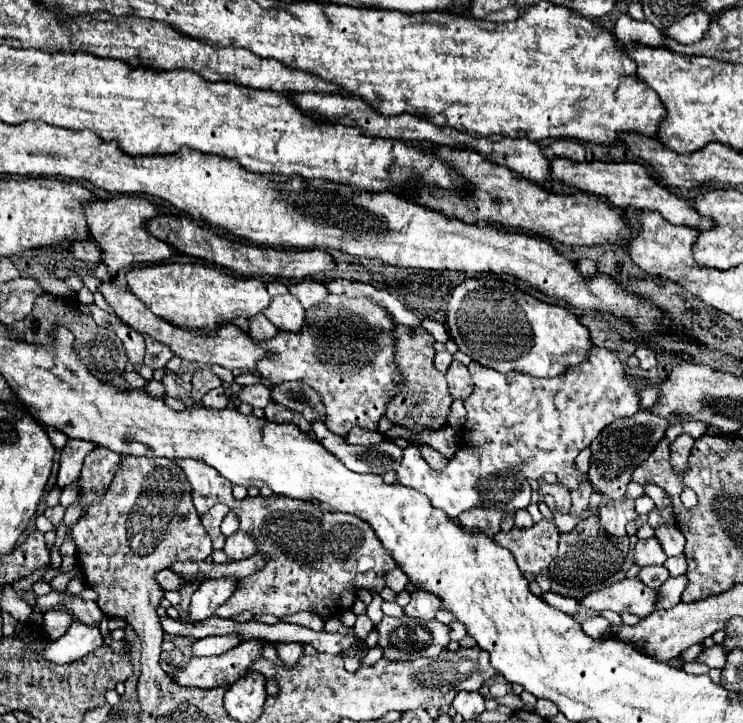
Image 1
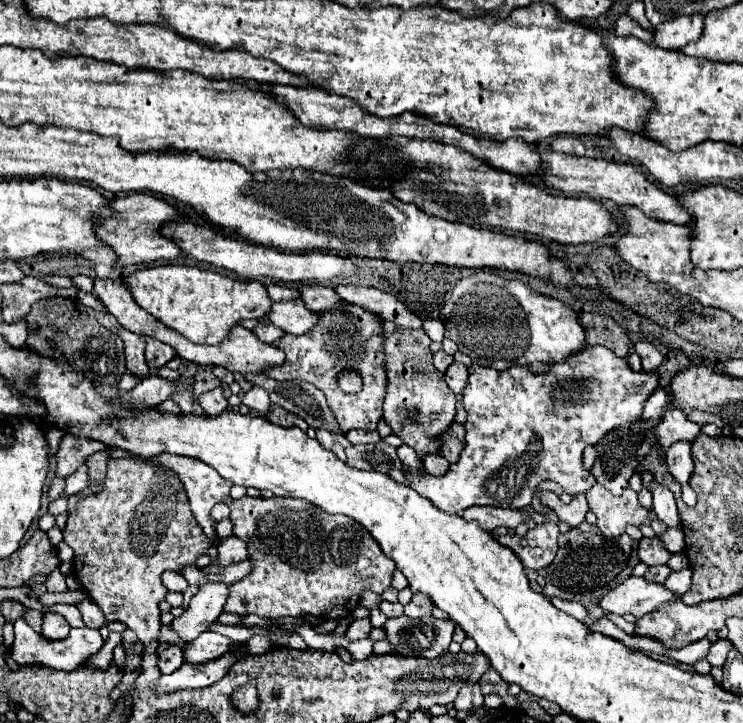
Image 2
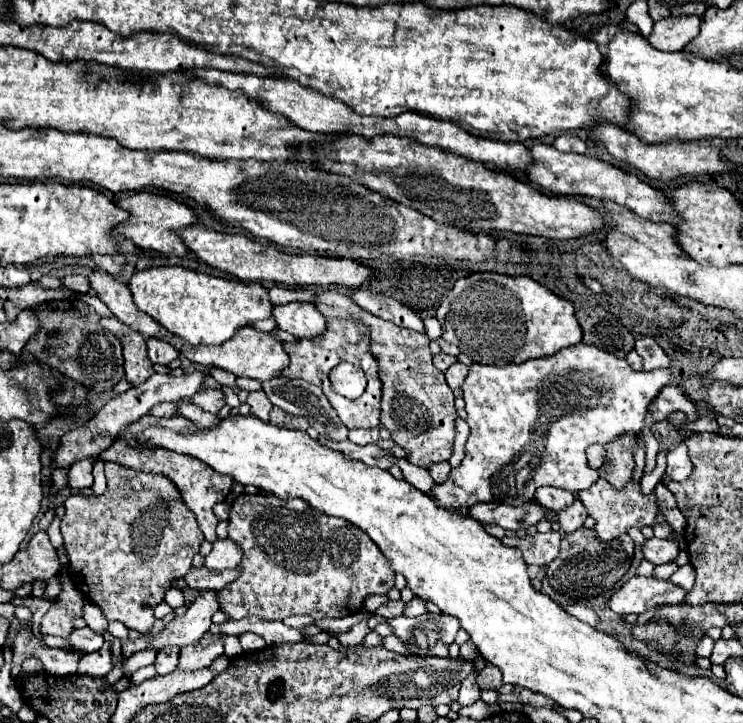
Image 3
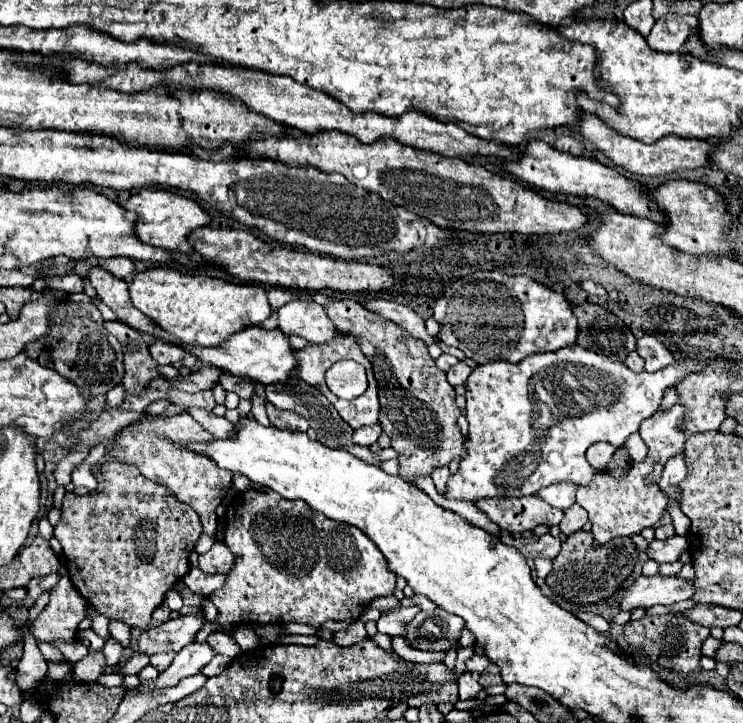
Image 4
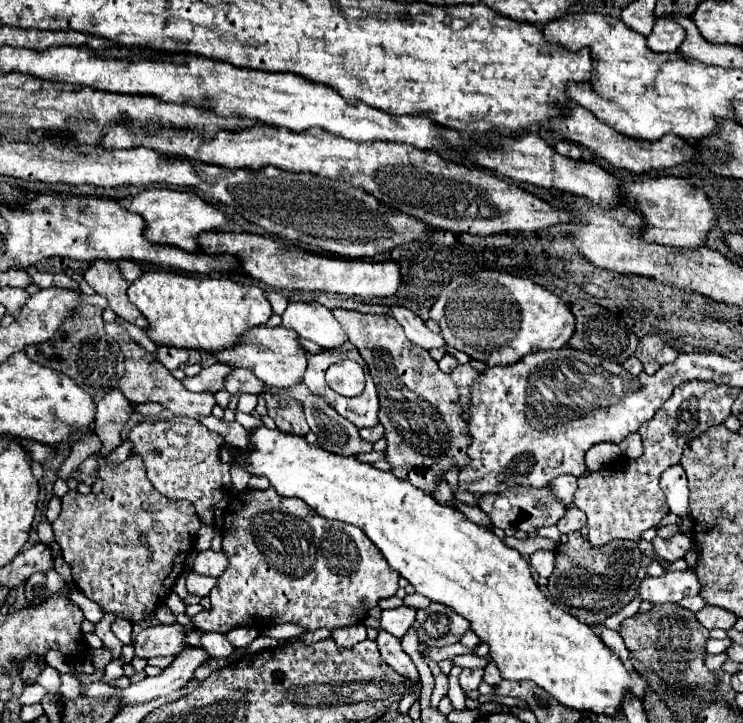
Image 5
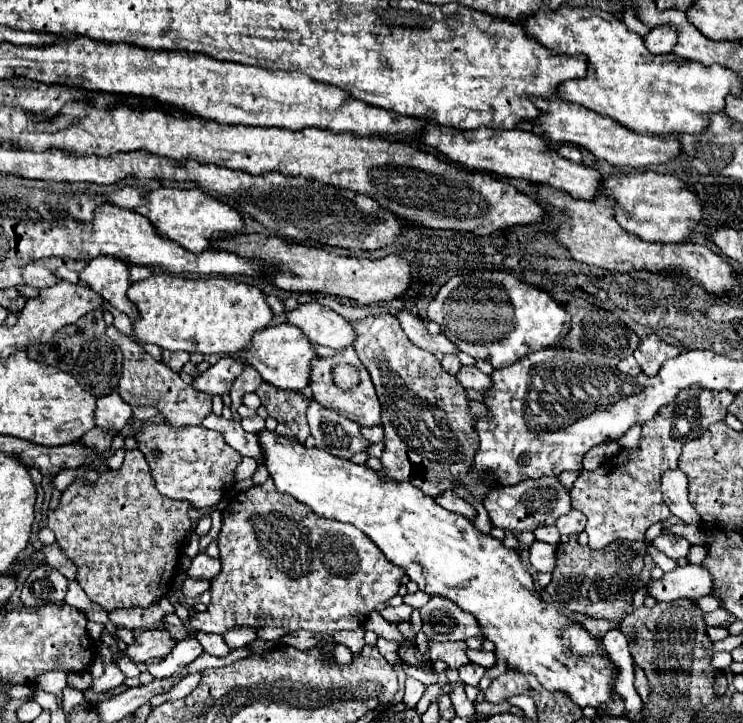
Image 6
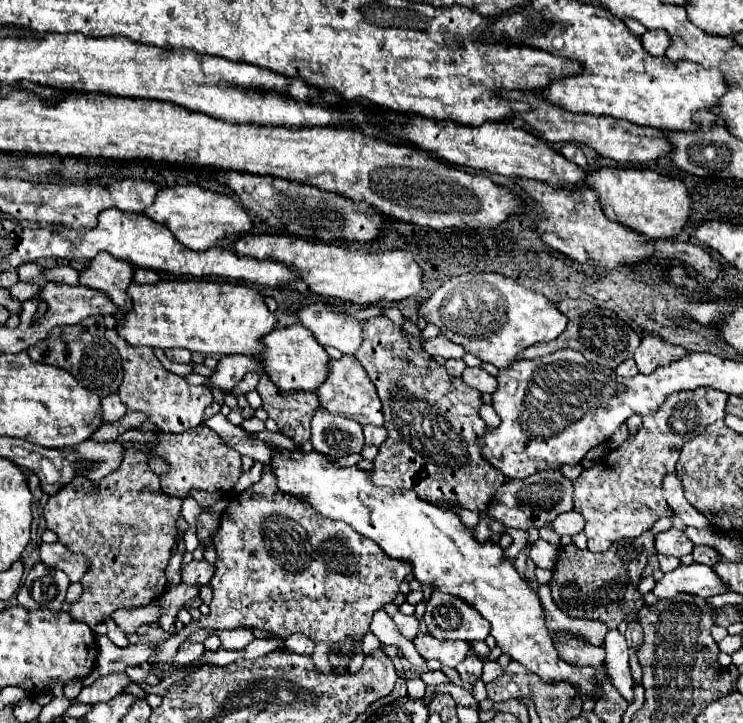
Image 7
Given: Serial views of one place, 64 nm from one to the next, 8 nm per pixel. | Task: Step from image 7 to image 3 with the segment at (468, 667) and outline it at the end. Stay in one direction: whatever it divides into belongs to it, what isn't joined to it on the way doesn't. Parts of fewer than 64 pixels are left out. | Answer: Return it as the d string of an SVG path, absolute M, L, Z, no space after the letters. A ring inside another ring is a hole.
M472 672L462 682L462 686L460 686L460 698L458 698L458 704L460 706L468 706L468 704L474 704L476 700L480 700L480 688L476 684L476 676L478 674Z

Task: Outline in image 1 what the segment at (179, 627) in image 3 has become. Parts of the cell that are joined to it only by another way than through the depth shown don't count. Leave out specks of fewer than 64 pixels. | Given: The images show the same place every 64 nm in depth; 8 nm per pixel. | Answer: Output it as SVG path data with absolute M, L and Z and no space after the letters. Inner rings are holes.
M216 578L204 580L198 590L192 594L190 612L180 618L182 624L200 624L212 616L216 616L218 606L222 606L234 592L236 580L234 578Z

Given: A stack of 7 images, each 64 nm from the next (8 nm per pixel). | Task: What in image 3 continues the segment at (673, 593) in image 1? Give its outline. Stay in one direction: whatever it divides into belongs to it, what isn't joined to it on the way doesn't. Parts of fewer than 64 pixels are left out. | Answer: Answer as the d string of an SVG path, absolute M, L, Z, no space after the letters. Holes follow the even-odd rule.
M678 568L678 572L674 572L670 576L670 582L678 584L678 586L682 586L686 590L690 590L692 584L694 584L694 568Z

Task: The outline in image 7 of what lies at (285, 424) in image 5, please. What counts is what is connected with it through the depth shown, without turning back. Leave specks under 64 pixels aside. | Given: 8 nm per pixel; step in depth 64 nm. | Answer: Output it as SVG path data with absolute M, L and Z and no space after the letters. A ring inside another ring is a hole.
M266 374L260 376L256 390L262 398L262 408L284 436L300 446L310 440L310 422L320 406L316 392L284 392Z

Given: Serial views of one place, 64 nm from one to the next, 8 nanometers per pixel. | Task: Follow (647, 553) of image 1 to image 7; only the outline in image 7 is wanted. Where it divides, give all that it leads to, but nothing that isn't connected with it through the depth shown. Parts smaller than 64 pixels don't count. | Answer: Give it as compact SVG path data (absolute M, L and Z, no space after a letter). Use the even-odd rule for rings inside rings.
M666 530L656 536L656 552L664 556L676 556L682 558L686 554L692 554L694 544L682 530Z

